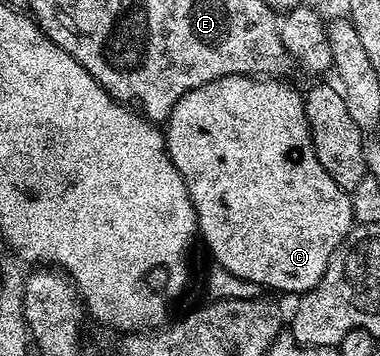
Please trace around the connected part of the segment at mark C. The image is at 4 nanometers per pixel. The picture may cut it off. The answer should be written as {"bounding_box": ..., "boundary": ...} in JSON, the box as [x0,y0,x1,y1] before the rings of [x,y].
{"bounding_box":[164,74,356,296],"boundary":[[[233,74],[224,76],[220,80],[212,80],[200,88],[188,91],[180,99],[172,108],[170,117],[164,126],[164,133],[166,150],[170,154],[172,164],[176,164],[176,168],[188,188],[194,211],[198,217],[201,241],[206,241],[211,256],[215,258],[213,261],[227,269],[232,275],[254,282],[259,288],[267,286],[270,290],[283,290],[286,294],[301,296],[320,283],[329,261],[332,260],[334,250],[348,236],[356,223],[352,216],[349,193],[341,190],[336,184],[336,180],[332,180],[332,176],[328,176],[328,172],[324,172],[324,164],[320,164],[320,160],[316,160],[316,148],[312,144],[312,136],[308,128],[308,116],[303,95],[297,94],[288,83],[282,81],[286,80],[244,74]]]}

